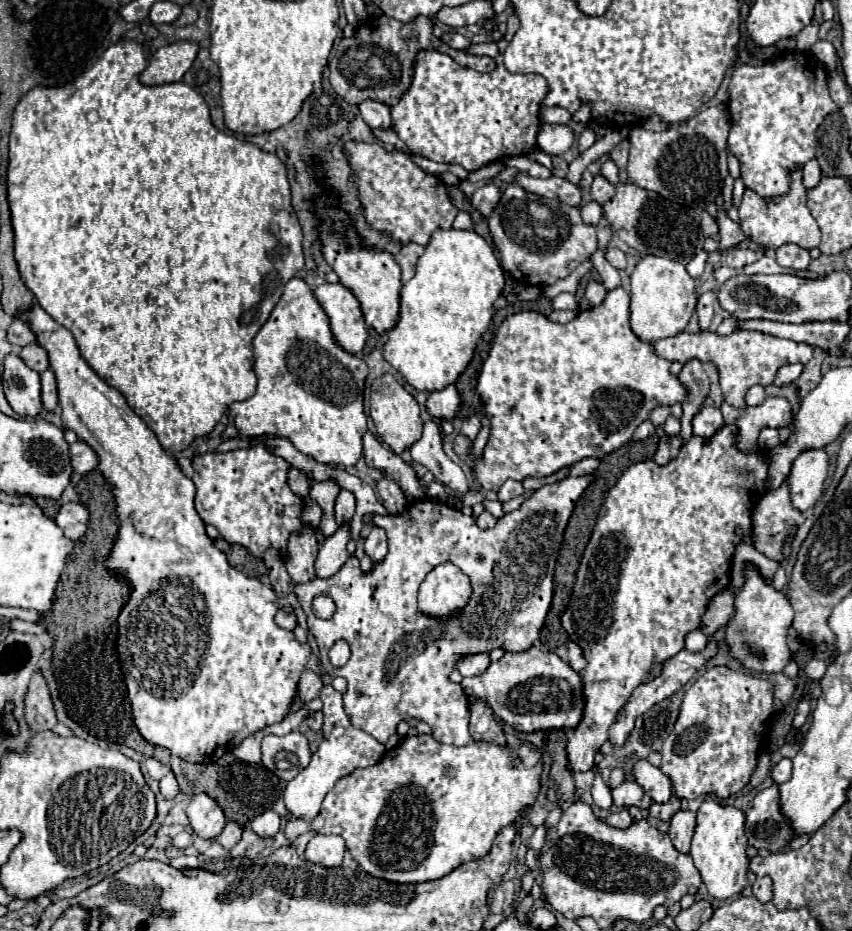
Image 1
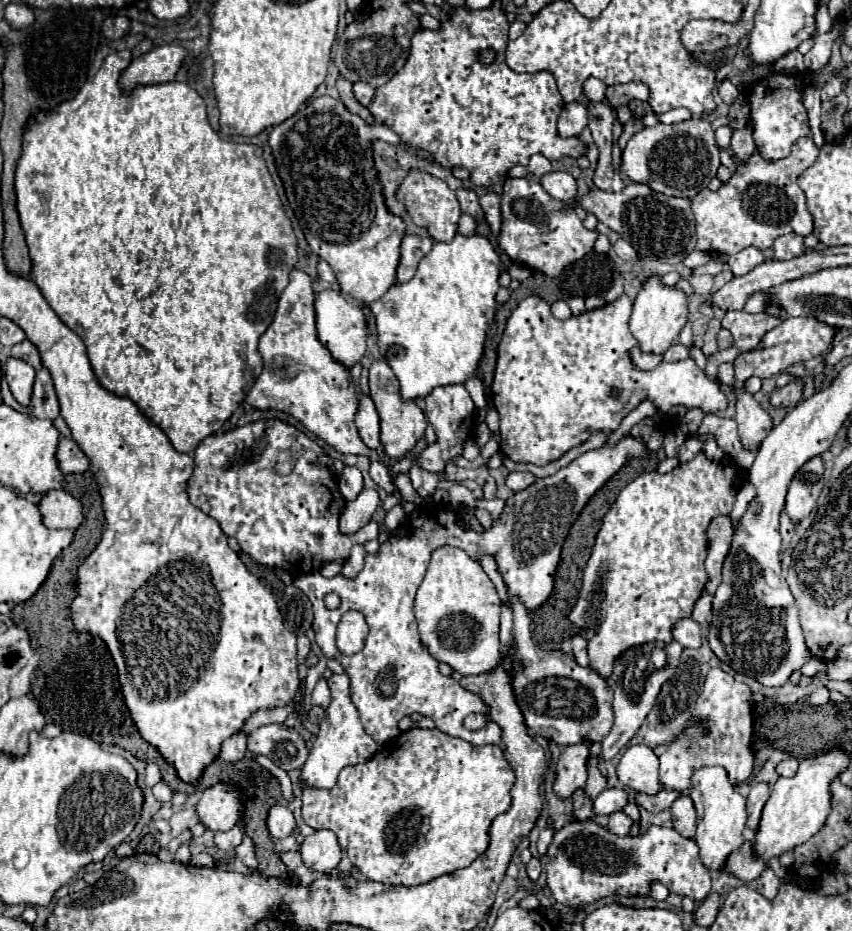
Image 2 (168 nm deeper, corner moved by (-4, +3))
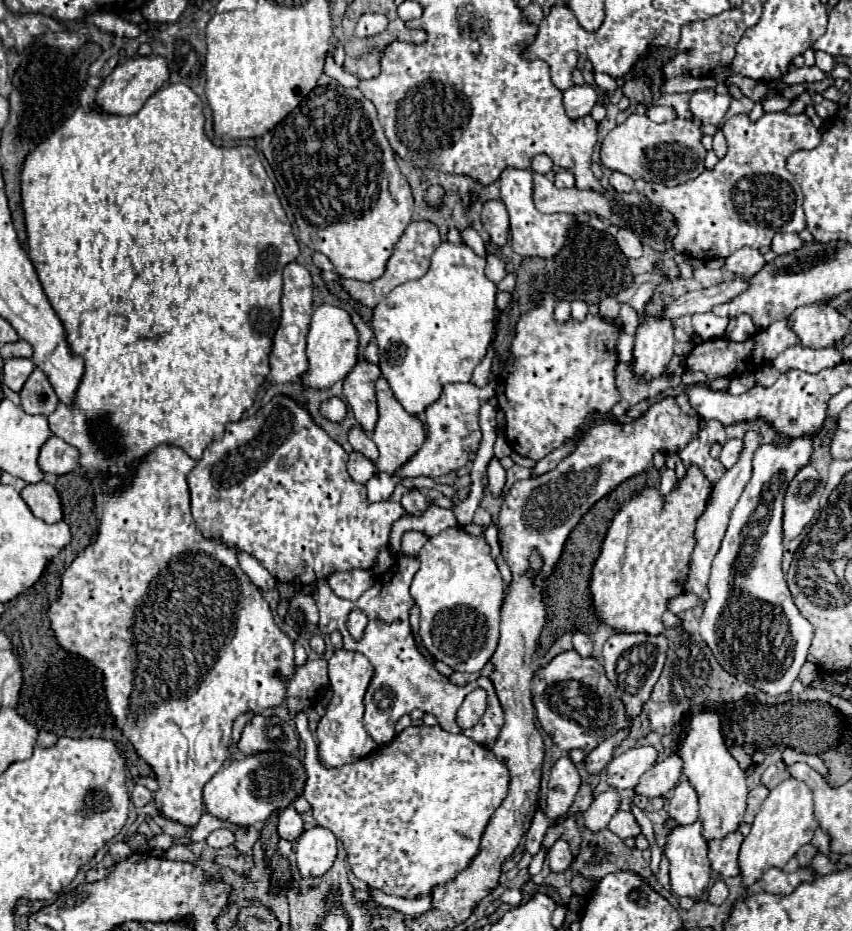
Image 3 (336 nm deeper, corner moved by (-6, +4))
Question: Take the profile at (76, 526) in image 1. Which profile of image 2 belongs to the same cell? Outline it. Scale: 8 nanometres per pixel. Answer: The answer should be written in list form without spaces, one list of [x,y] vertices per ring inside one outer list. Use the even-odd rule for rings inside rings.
[[[56,489],[44,493],[38,509],[44,517],[44,525],[50,529],[72,529],[76,531],[84,521],[82,503],[74,499],[70,493]]]

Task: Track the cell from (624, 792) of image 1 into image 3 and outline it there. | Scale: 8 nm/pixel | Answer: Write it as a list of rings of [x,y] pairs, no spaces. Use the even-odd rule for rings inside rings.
[[[616,790],[602,792],[600,796],[594,798],[594,802],[590,804],[590,808],[584,812],[584,816],[586,816],[586,826],[588,826],[592,832],[604,830],[618,808],[620,808],[620,794],[618,794]]]

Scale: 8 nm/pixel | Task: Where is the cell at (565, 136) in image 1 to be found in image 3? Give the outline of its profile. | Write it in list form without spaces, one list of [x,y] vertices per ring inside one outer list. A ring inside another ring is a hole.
[[[590,84],[572,86],[570,90],[564,92],[564,108],[566,108],[566,114],[570,120],[588,116],[596,102],[598,102],[598,96]]]

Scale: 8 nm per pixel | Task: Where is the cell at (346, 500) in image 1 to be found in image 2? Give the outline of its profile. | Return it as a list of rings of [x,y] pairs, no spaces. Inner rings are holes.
[[[346,465],[340,475],[340,493],[344,495],[344,499],[352,501],[352,497],[358,497],[362,487],[364,487],[364,483],[362,483],[360,469]]]

